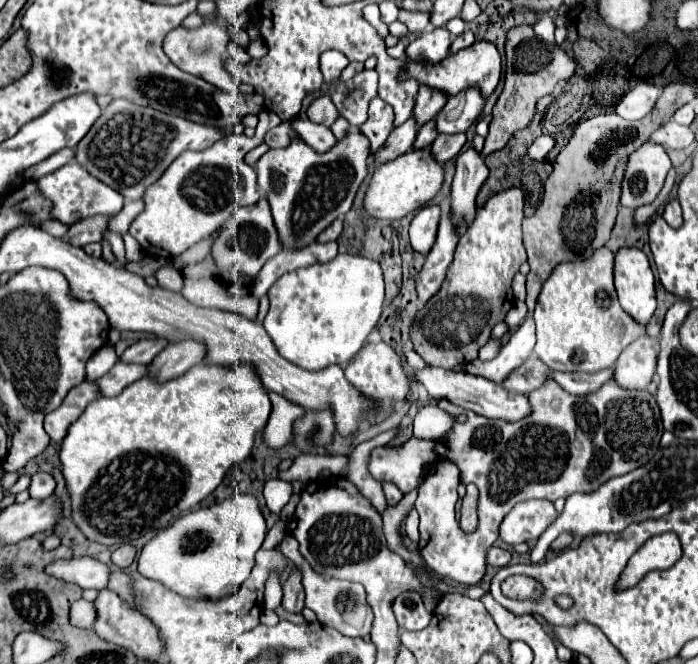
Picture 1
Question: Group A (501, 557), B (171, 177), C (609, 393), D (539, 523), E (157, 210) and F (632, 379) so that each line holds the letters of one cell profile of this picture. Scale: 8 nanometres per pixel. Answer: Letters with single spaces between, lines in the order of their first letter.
A
B E
C
D
F

